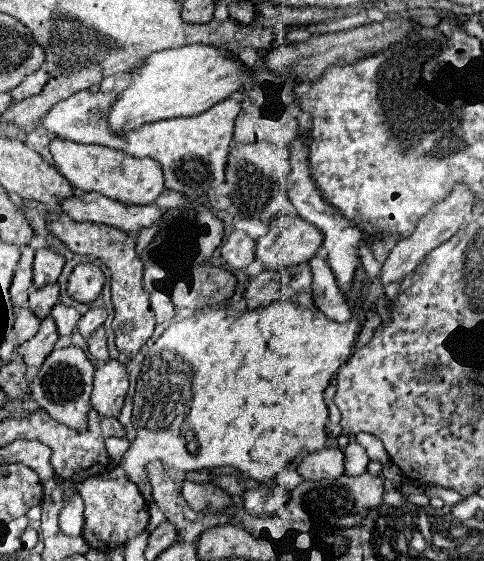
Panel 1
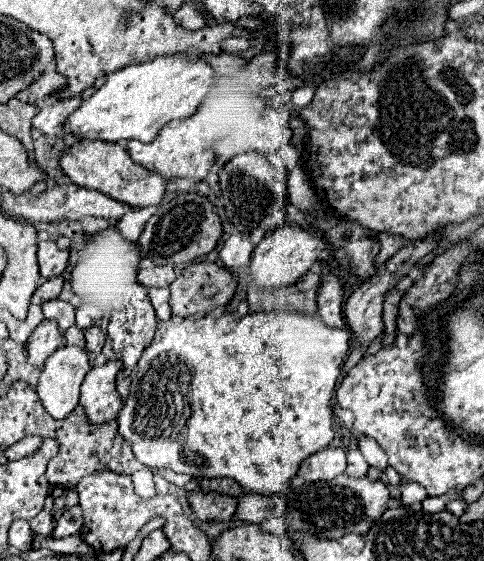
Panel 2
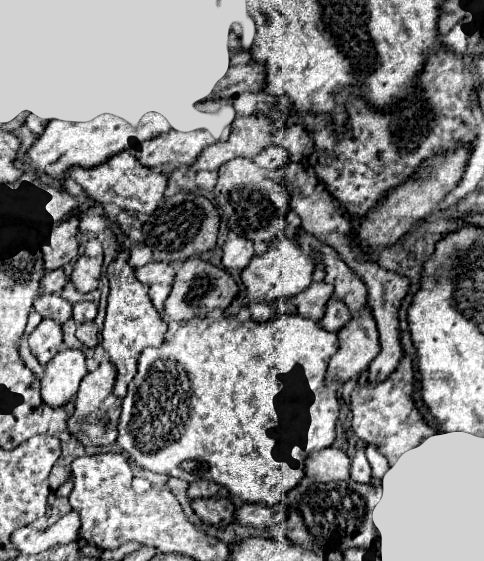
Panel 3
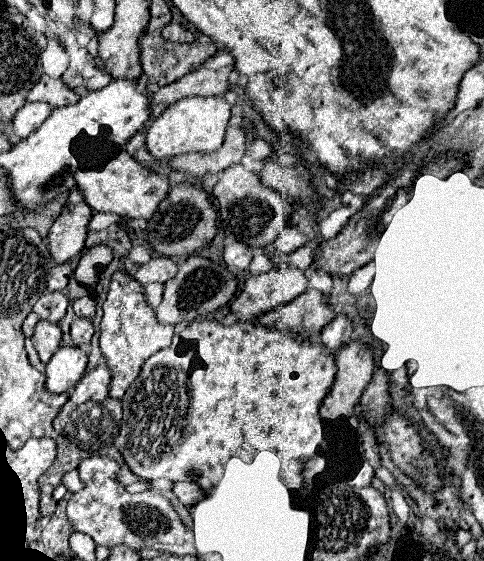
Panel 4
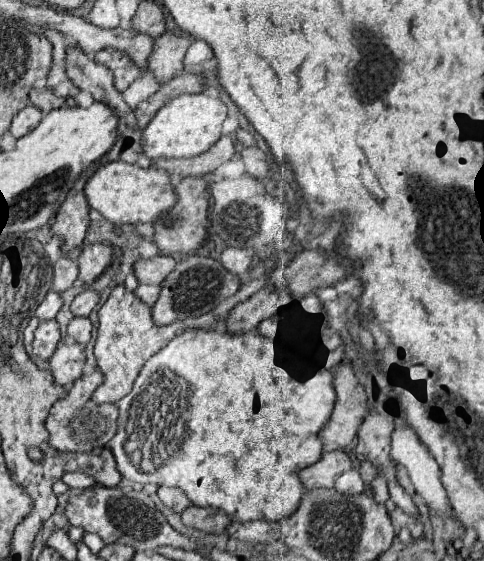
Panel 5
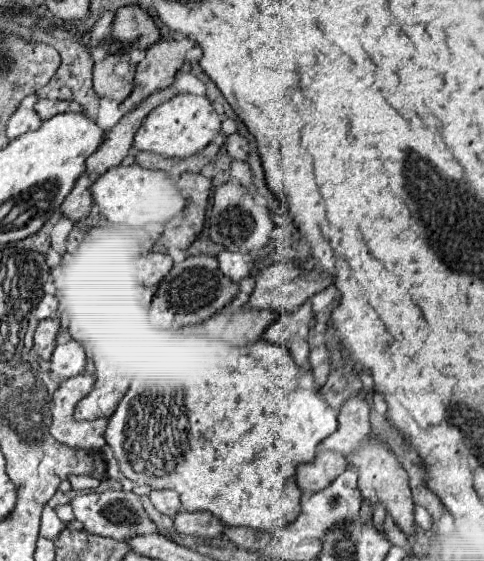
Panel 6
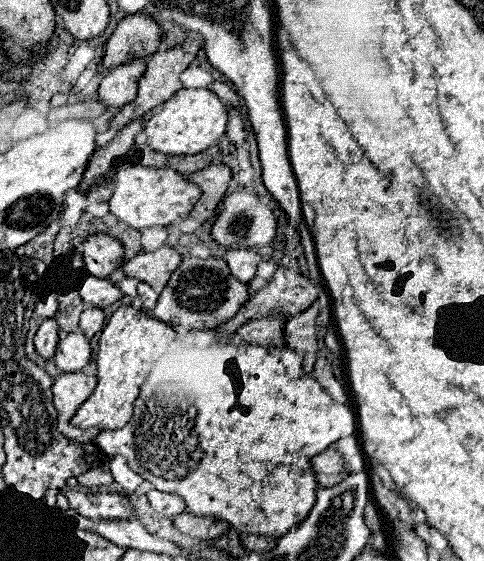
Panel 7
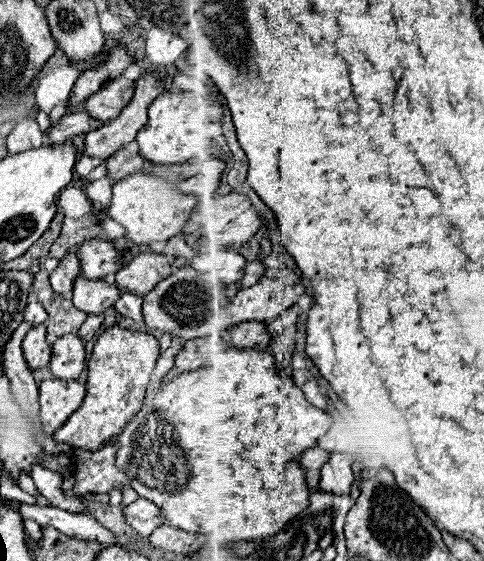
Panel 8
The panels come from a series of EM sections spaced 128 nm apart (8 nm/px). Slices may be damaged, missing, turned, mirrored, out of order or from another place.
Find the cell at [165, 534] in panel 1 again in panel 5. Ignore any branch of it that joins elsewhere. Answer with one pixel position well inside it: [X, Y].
[118, 555]

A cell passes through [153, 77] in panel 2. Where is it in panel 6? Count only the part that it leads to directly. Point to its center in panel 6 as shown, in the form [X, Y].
[43, 165]

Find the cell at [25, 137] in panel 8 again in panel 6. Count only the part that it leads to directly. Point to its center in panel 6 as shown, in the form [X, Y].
[24, 121]

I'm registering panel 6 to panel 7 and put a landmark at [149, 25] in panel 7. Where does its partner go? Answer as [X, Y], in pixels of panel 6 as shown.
[137, 28]

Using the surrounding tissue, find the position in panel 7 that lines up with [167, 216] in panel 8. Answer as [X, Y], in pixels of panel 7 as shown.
[176, 209]

